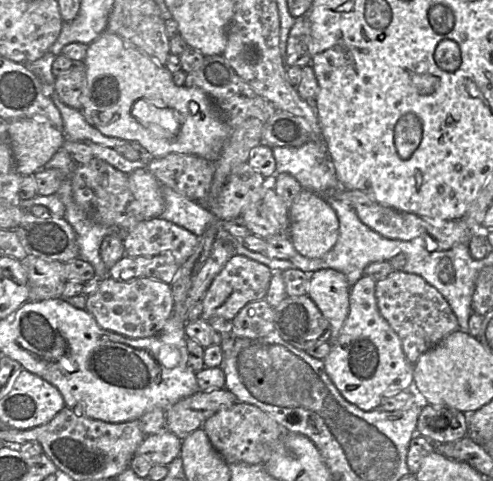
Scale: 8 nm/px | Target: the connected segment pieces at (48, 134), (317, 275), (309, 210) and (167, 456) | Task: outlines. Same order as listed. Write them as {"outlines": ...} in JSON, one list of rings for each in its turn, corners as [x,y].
{"outlines":[[[[20,118],[9,121],[8,134],[12,154],[20,175],[32,175],[62,147],[62,130],[39,118]]],[[[321,269],[310,274],[308,295],[331,326],[329,343],[334,346],[347,319],[351,286],[342,272]]],[[[302,189],[288,207],[288,212],[289,237],[299,254],[308,258],[319,258],[334,247],[339,237],[339,220],[336,212],[322,197]]],[[[168,429],[158,434],[148,435],[137,449],[140,454],[149,459],[153,464],[170,464],[180,456],[182,439]]]]}

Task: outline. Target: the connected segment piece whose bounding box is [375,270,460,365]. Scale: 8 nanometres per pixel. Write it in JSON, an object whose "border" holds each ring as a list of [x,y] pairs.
{"border":[[[393,271],[377,281],[375,297],[380,314],[399,336],[403,352],[413,365],[419,357],[450,333],[460,329],[447,300],[420,275]]]}

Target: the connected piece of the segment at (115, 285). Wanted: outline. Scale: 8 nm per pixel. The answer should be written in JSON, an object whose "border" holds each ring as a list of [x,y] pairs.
{"border":[[[104,278],[97,290],[87,296],[85,309],[99,326],[128,338],[146,338],[159,333],[173,313],[171,286],[149,278],[116,281]]]}

